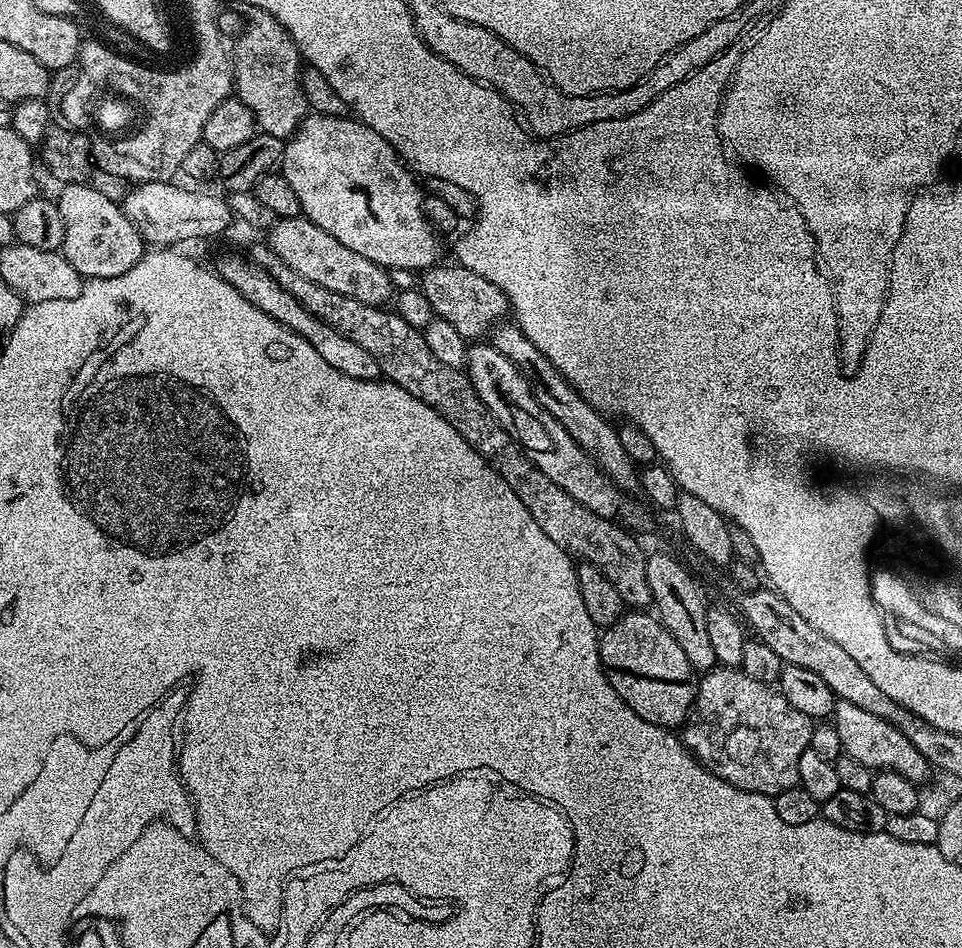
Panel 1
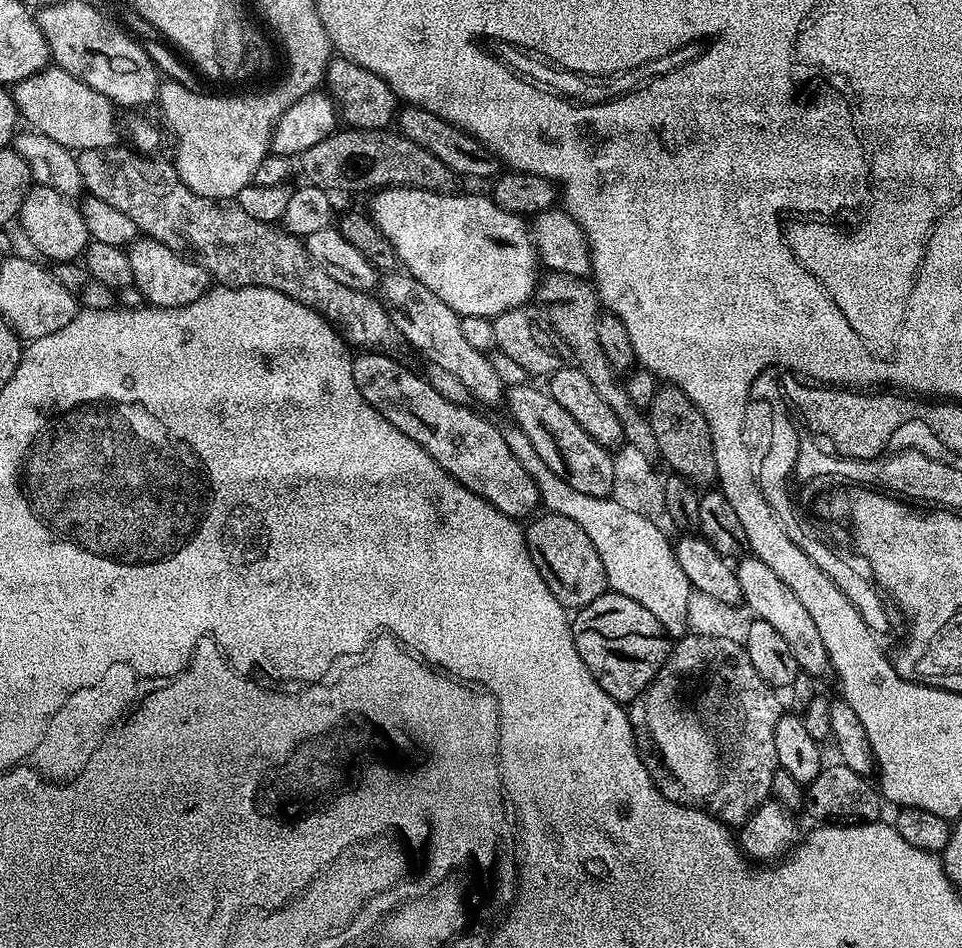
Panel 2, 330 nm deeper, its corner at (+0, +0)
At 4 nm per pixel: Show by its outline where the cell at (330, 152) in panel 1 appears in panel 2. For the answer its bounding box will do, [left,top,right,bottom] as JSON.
[370,187,538,318]

